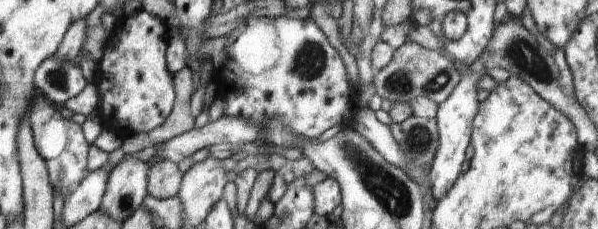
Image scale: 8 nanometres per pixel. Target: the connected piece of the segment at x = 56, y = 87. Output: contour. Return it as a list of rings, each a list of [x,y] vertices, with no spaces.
[[[53,55],[37,67],[34,86],[45,100],[60,107],[77,96],[87,86],[87,80],[78,64],[59,60]]]

